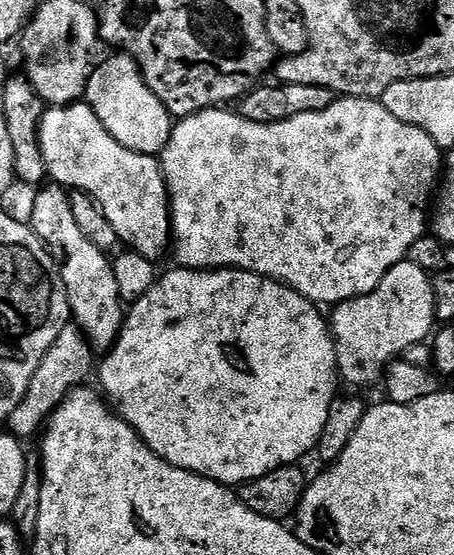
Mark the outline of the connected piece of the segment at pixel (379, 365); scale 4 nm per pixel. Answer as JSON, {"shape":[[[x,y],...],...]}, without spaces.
{"shape":[[[406,258],[394,265],[389,272],[378,282],[370,294],[359,296],[335,305],[330,312],[330,327],[332,341],[336,344],[336,370],[341,381],[353,384],[356,388],[364,388],[383,377],[386,366],[393,360],[403,357],[406,346],[423,344],[433,335],[437,327],[436,303],[432,289],[433,277],[422,266],[414,266]]]}

